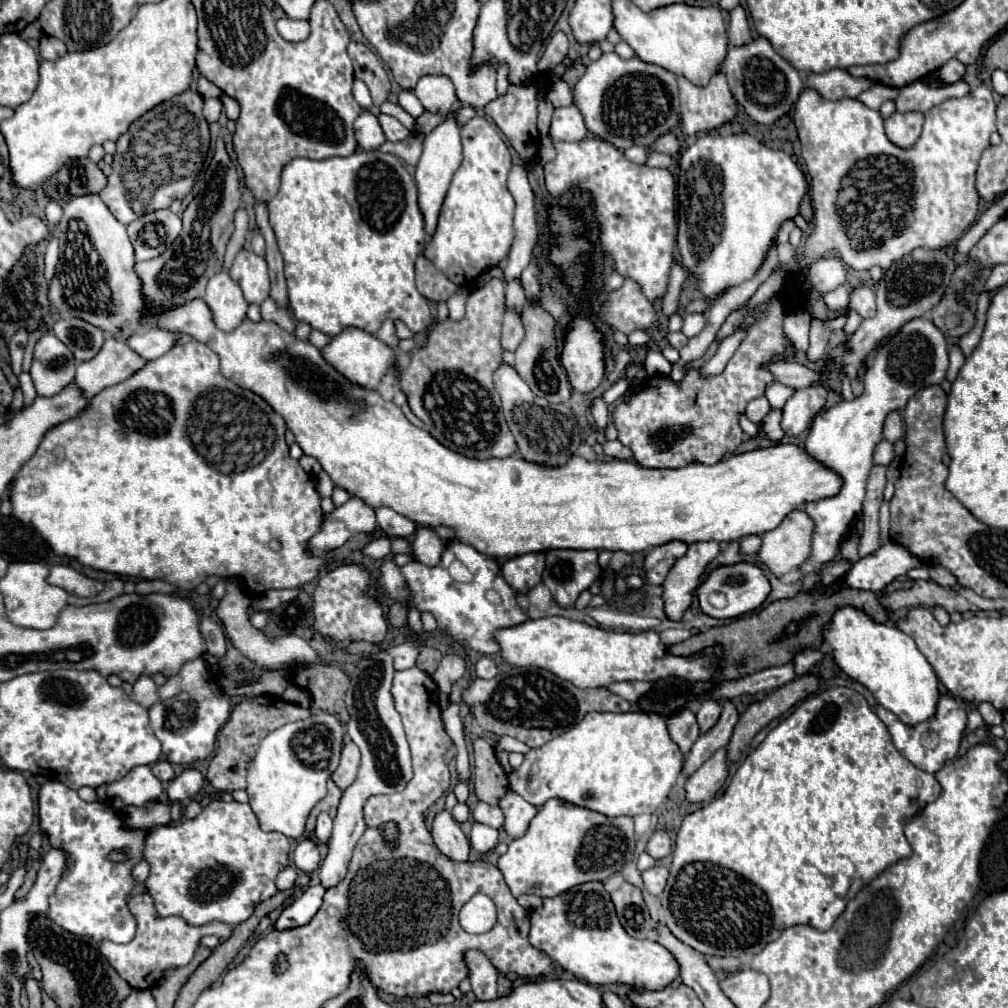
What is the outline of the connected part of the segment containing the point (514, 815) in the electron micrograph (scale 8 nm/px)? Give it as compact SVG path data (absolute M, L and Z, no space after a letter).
M508 790L506 796L500 800L500 808L506 816L504 828L510 838L518 838L528 828L528 822L536 816L536 806L526 802L518 792Z

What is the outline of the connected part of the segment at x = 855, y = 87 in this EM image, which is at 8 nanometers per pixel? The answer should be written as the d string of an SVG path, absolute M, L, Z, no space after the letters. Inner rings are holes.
M830 70L824 74L810 74L806 86L812 86L828 100L842 100L842 98L858 98L864 90L872 86L868 78L850 76L846 70Z

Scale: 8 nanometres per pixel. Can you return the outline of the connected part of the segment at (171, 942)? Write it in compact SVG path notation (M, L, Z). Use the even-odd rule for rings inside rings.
M136 892L128 900L128 908L132 916L138 922L136 936L128 944L116 944L110 940L100 942L100 952L106 956L106 960L116 968L116 972L132 986L132 988L152 988L152 984L158 982L162 970L184 966L192 960L194 950L202 936L216 934L220 938L228 938L234 930L234 926L226 922L208 922L202 926L192 926L180 916L158 916L154 908L154 900L148 892Z

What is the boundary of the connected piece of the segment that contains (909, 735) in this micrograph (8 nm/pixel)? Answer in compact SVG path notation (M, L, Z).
M940 694L934 716L930 716L928 720L924 720L924 722L920 722L916 726L904 724L896 714L882 708L880 704L874 708L874 712L888 726L888 730L892 734L892 740L894 740L894 746L900 750L900 754L904 758L908 758L916 768L920 768L924 772L930 772L930 774L938 772L944 766L946 760L950 760L950 758L954 758L958 754L960 740L962 740L962 736L966 732L966 726L968 726L966 706L962 702L958 702L956 698L948 696L948 694Z

